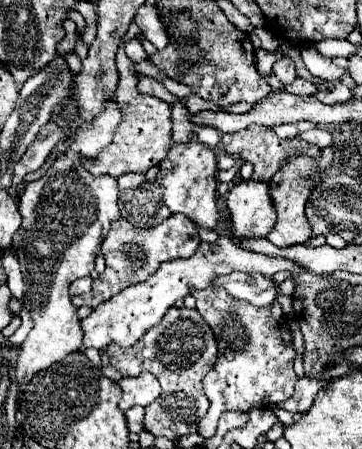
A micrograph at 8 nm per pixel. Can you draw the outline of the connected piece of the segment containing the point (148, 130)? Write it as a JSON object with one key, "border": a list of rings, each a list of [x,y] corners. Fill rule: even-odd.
{"border":[[[132,21],[129,25],[123,42],[118,48],[115,60],[119,73],[118,91],[116,91],[116,103],[120,105],[122,111],[122,121],[118,123],[118,129],[114,133],[112,143],[94,159],[86,159],[84,165],[92,175],[112,175],[112,177],[120,177],[124,173],[146,173],[150,167],[158,165],[170,151],[172,141],[170,141],[170,133],[172,133],[172,117],[170,117],[170,107],[166,103],[162,103],[156,97],[150,95],[140,95],[138,93],[138,73],[131,69],[135,66],[125,54],[125,44],[136,37],[140,33],[137,24]]]}

